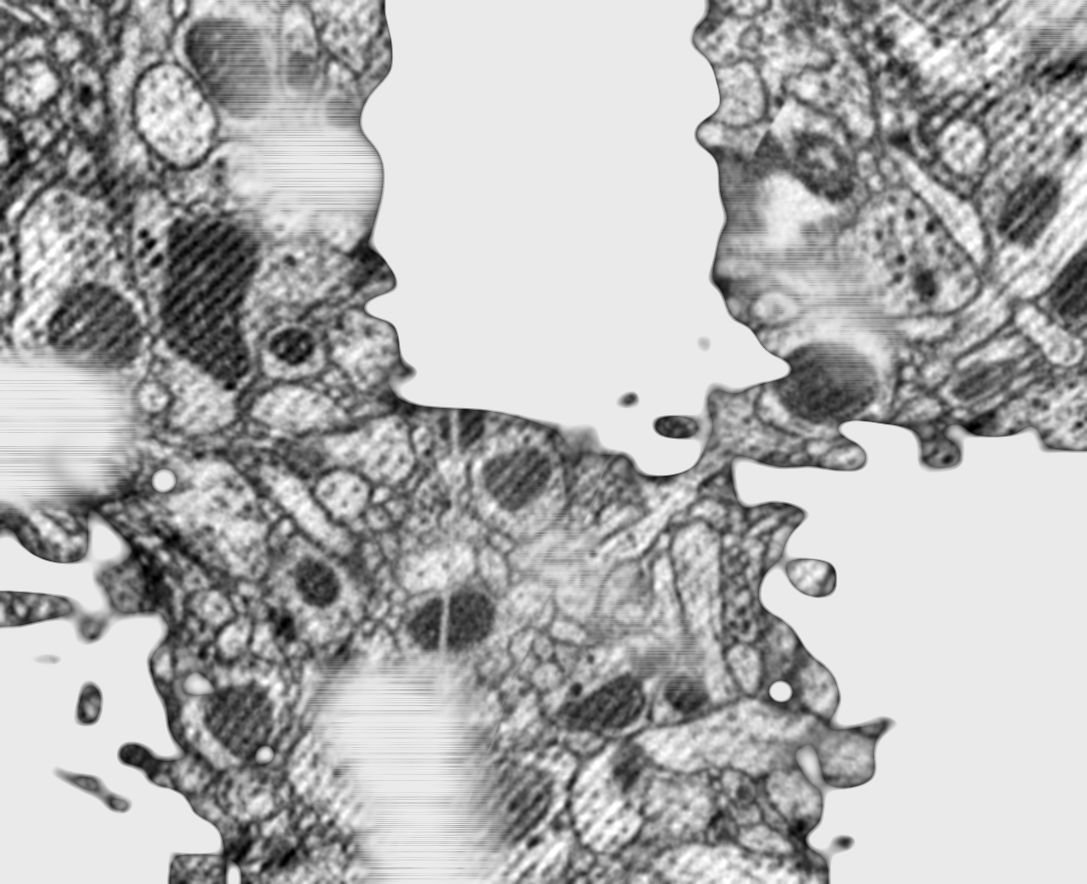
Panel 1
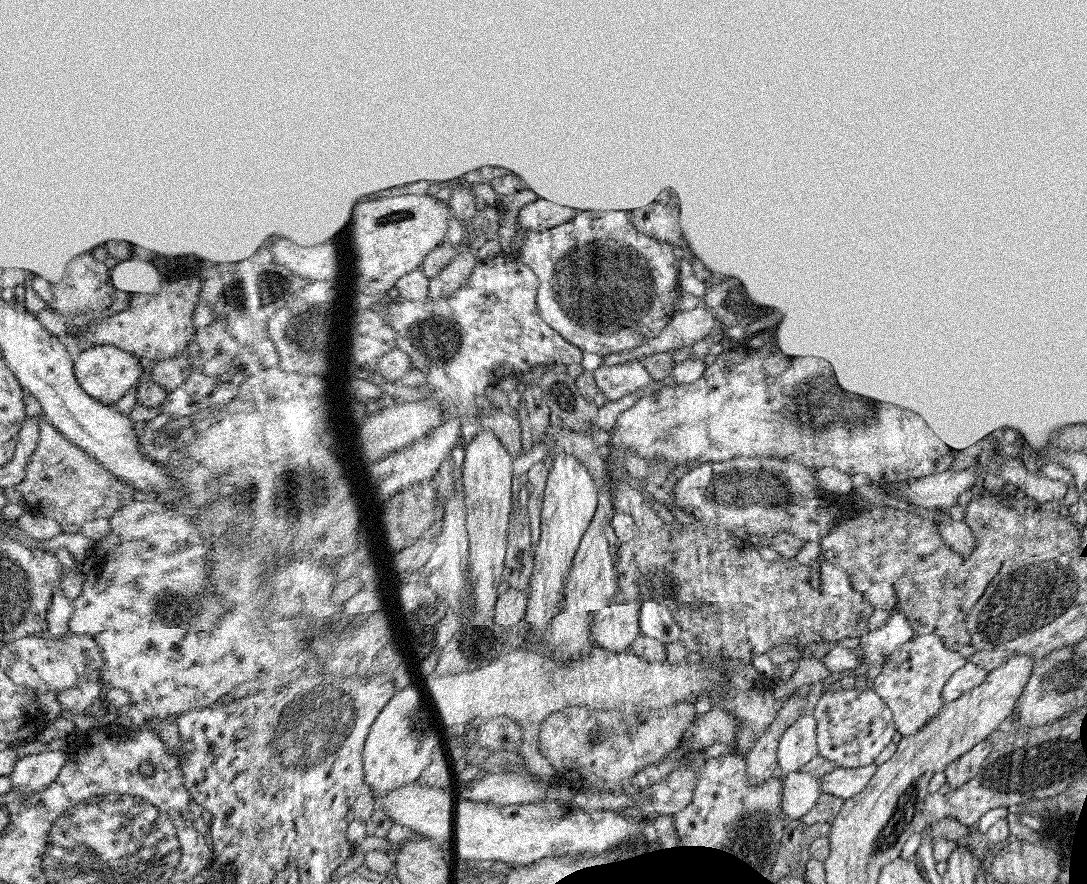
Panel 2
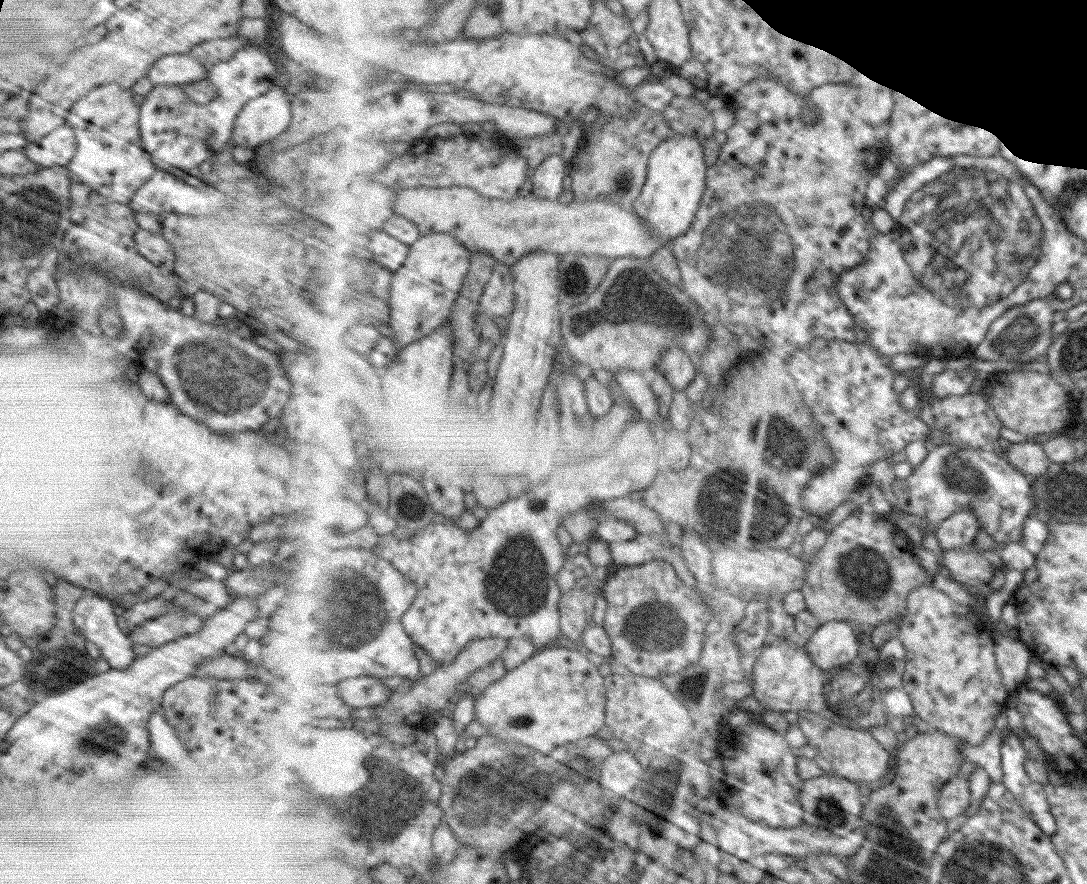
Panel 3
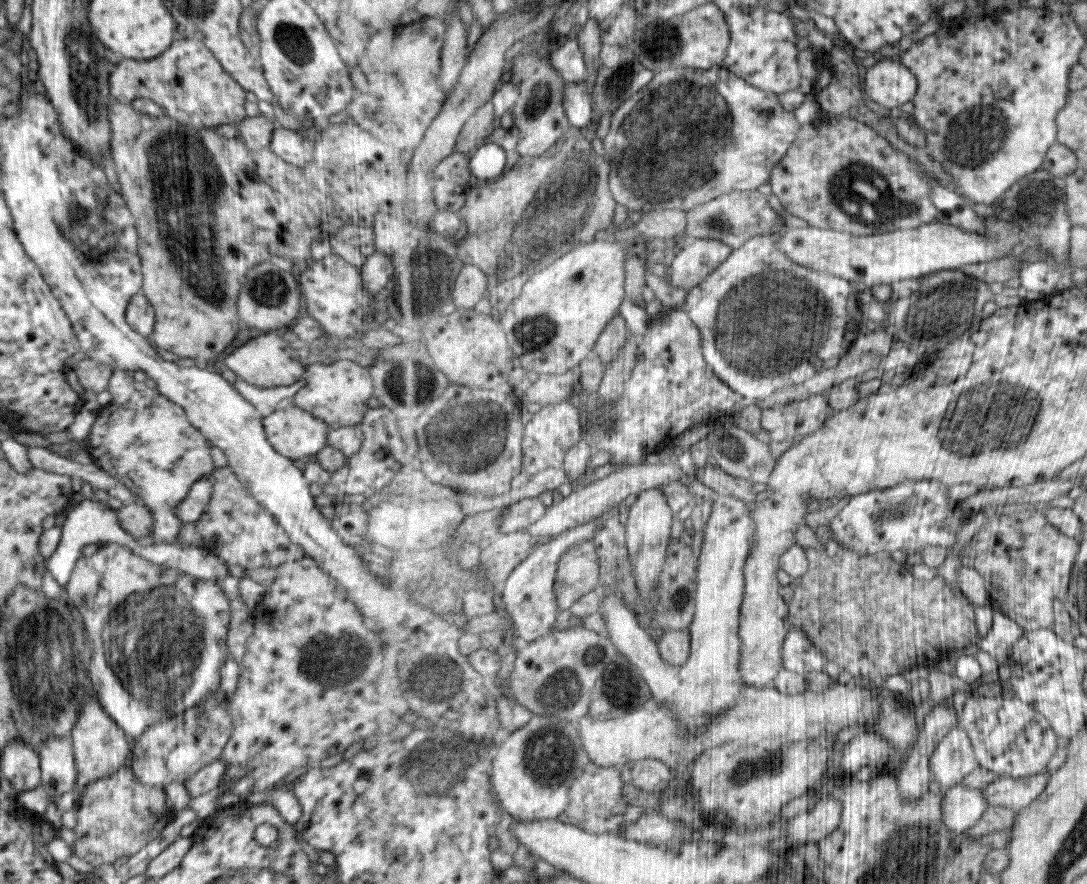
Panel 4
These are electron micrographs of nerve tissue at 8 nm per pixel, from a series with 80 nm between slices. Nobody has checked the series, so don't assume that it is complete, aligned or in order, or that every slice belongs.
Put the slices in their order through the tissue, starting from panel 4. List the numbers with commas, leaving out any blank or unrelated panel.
4, 2, 1, 3

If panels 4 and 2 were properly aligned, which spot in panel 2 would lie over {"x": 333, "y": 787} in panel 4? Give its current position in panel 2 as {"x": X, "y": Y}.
{"x": 212, "y": 738}

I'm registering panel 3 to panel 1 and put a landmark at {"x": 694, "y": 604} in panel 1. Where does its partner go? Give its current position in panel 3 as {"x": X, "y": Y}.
{"x": 526, "y": 372}

